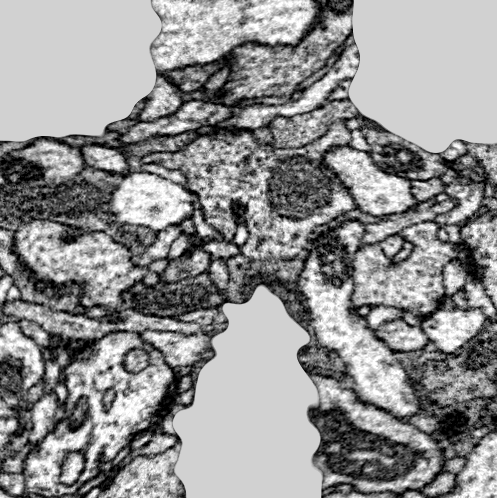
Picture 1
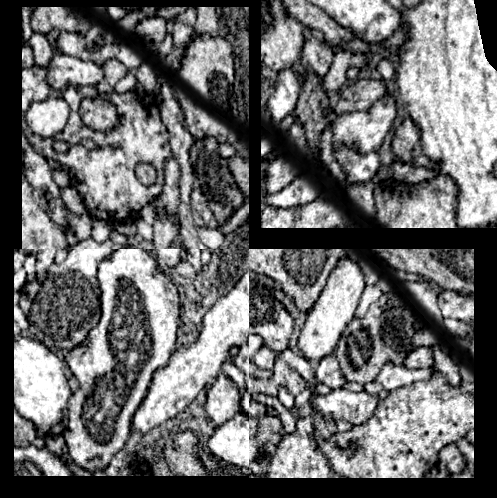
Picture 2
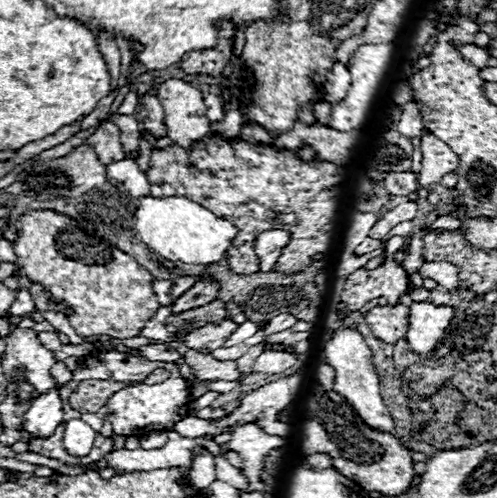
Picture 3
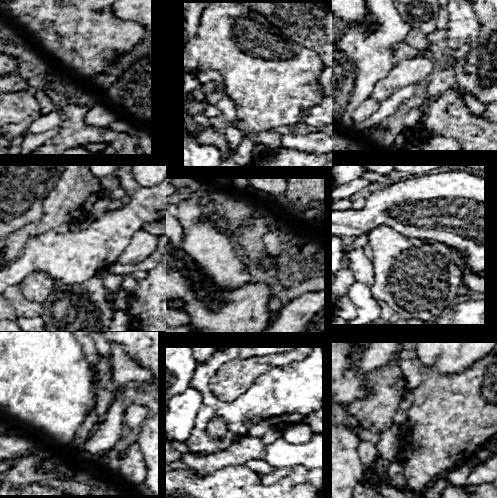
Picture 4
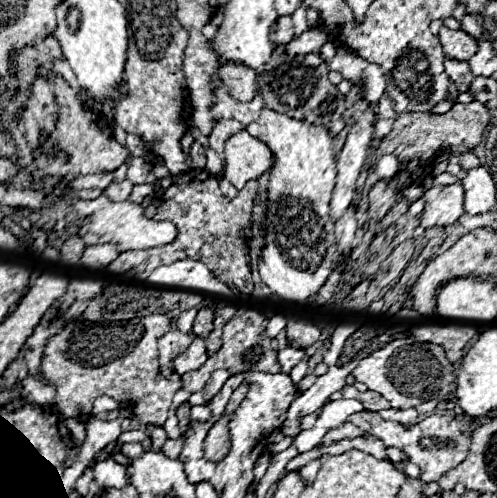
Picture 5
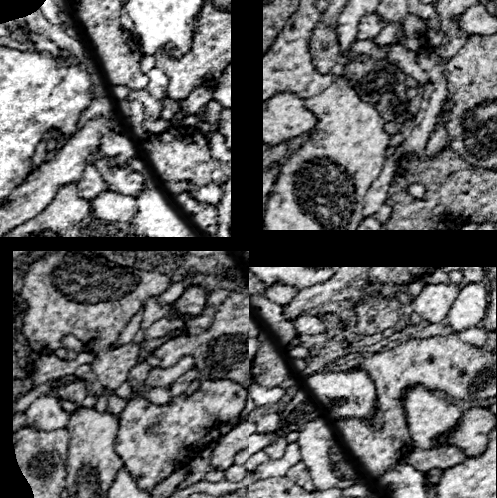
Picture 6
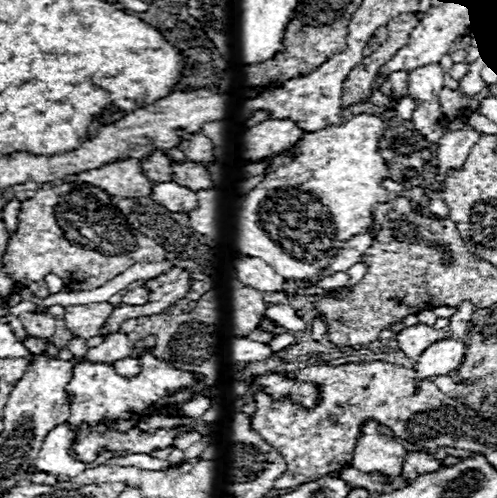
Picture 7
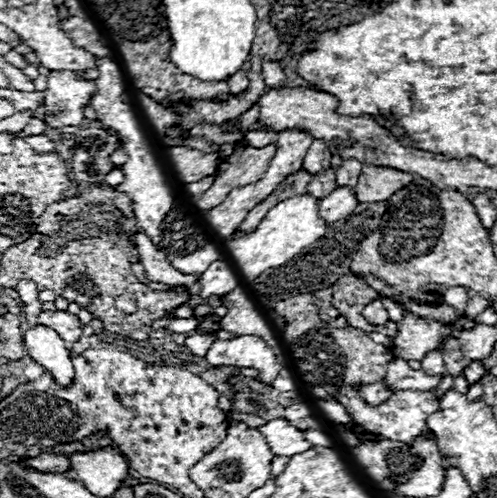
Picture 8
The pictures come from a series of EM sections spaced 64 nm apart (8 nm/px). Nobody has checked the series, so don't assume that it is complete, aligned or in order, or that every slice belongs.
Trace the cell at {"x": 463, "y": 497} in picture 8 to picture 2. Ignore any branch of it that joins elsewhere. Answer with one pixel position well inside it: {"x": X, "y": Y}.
{"x": 62, "y": 71}

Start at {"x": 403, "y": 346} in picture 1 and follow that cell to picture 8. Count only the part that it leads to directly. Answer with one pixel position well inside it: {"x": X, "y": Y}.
{"x": 65, "y": 325}

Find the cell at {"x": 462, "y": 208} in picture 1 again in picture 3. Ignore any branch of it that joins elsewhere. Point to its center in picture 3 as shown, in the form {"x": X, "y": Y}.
{"x": 439, "y": 160}

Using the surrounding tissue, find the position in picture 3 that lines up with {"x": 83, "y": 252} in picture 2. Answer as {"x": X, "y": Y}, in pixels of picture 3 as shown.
{"x": 245, "y": 444}

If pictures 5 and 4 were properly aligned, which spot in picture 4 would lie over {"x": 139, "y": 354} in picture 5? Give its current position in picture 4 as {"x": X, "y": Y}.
{"x": 279, "y": 71}

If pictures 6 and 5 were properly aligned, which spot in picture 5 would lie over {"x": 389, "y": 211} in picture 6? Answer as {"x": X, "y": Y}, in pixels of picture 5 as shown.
{"x": 358, "y": 207}

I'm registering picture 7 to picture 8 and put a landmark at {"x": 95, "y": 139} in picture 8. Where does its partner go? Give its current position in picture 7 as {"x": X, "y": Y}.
{"x": 403, "y": 142}

